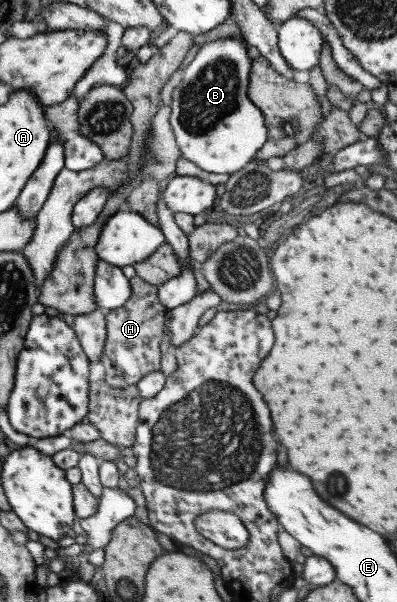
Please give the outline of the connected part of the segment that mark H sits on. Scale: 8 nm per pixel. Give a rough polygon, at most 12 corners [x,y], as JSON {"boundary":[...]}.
{"boundary":[[129,280],[105,317],[106,383],[125,389],[160,370],[168,309],[157,286]]}

